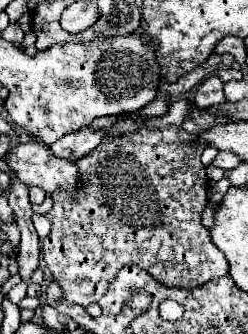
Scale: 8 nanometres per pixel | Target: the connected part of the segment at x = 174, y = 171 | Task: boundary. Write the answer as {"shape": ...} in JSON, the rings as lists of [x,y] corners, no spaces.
{"shape":[[[166,127],[166,131],[142,129],[134,135],[122,135],[122,139],[106,139],[102,147],[76,161],[82,175],[86,175],[86,191],[78,191],[78,195],[52,193],[54,207],[46,213],[52,231],[42,241],[42,257],[70,303],[82,307],[98,303],[124,265],[138,265],[158,283],[184,289],[228,275],[226,257],[212,243],[210,229],[202,225],[202,213],[208,205],[208,177],[200,161],[202,151],[204,147],[190,147],[190,133],[182,131],[182,127]]]}

